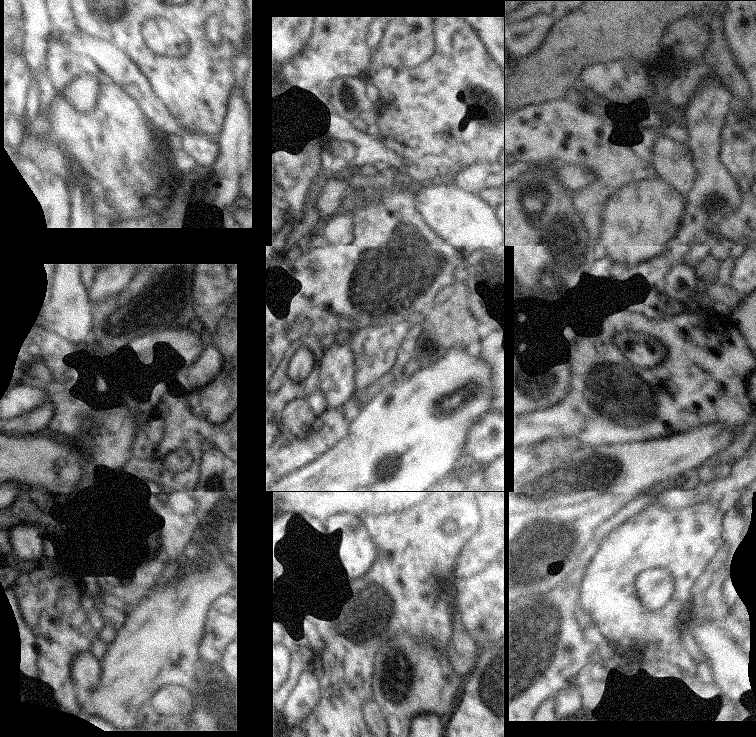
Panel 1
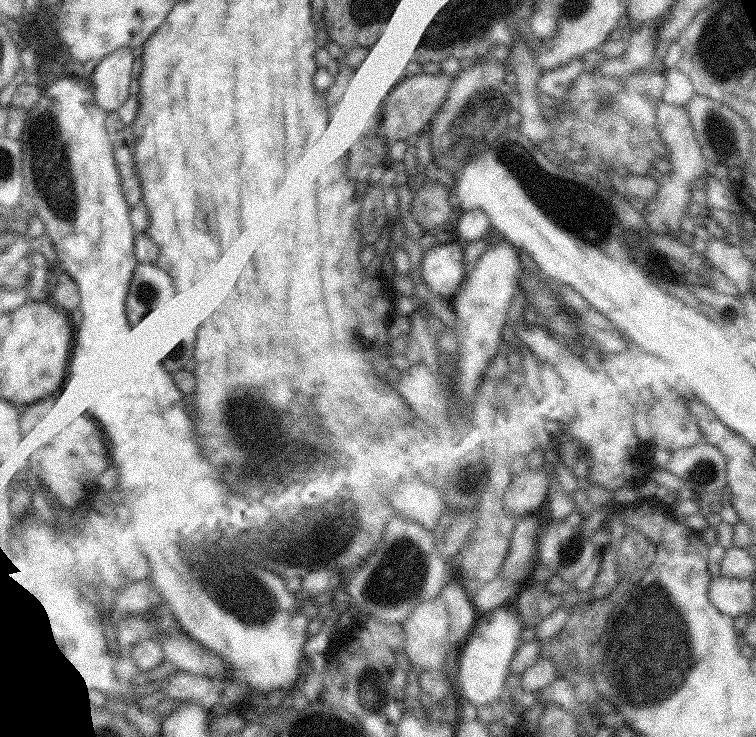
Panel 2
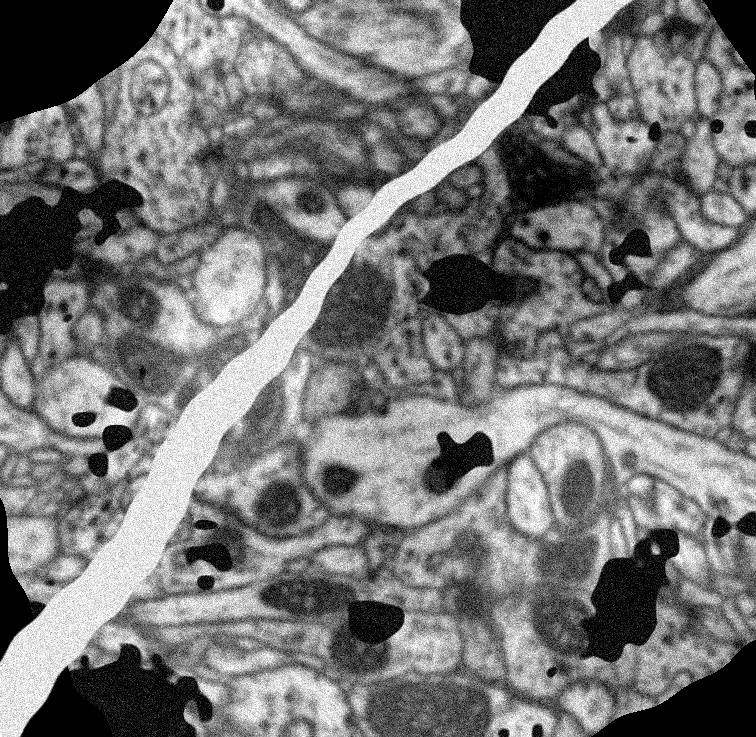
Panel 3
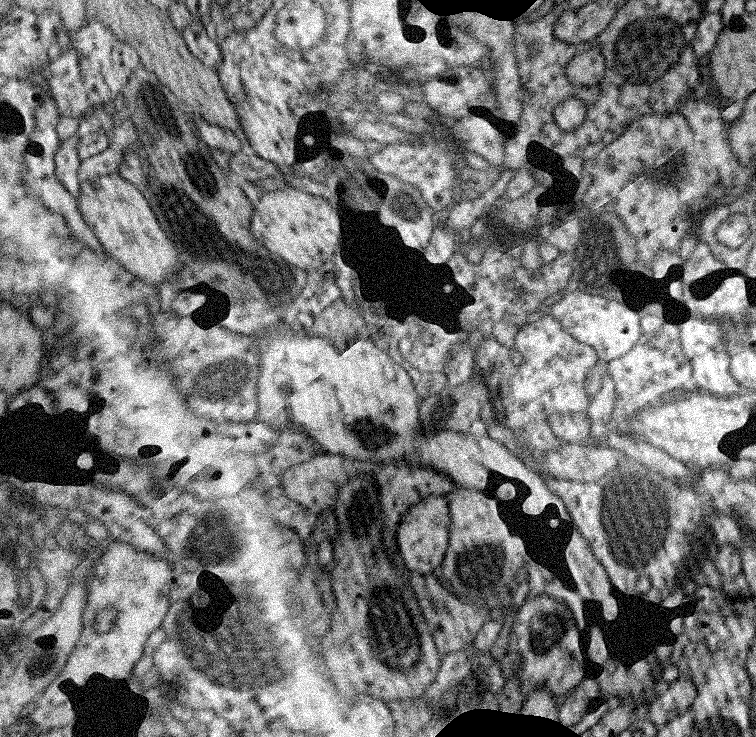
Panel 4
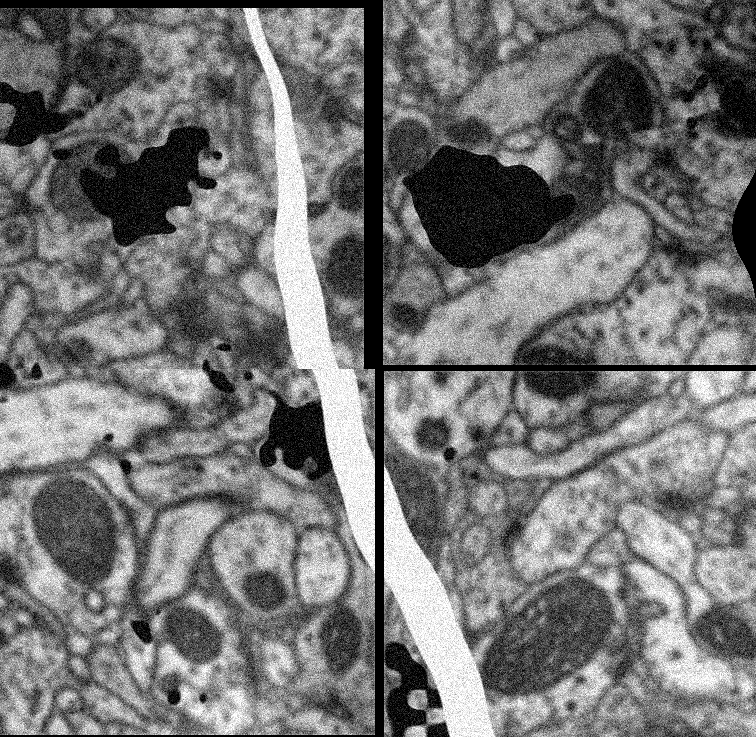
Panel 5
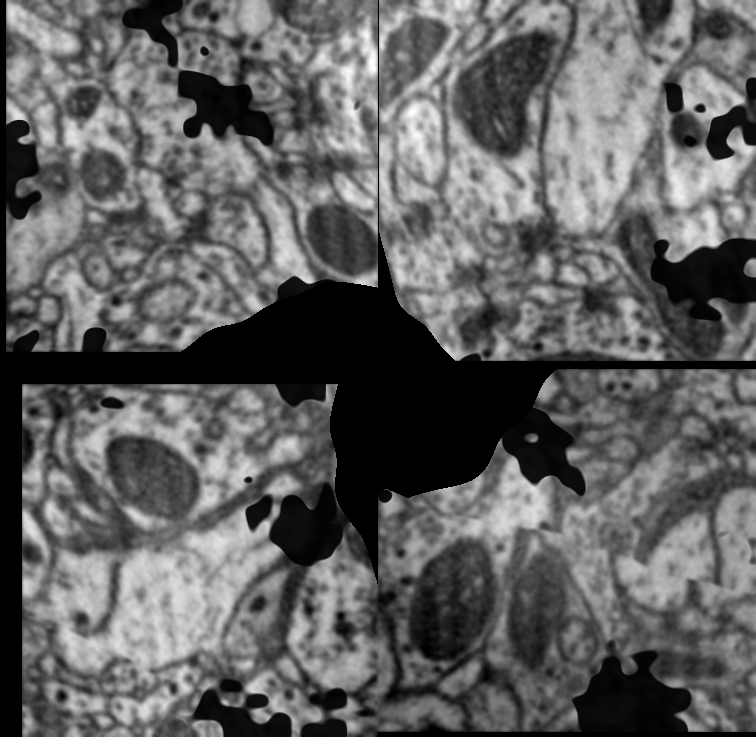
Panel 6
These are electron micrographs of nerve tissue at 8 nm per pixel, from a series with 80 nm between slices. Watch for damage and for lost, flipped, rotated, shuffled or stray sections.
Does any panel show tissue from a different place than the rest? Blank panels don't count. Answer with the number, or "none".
2

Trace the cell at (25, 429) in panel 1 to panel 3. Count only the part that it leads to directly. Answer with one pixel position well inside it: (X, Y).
(695, 230)

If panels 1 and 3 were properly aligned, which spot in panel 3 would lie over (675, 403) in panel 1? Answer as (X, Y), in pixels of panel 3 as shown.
(186, 573)

